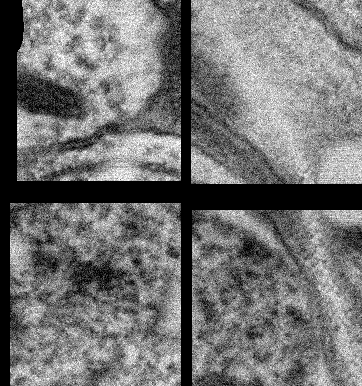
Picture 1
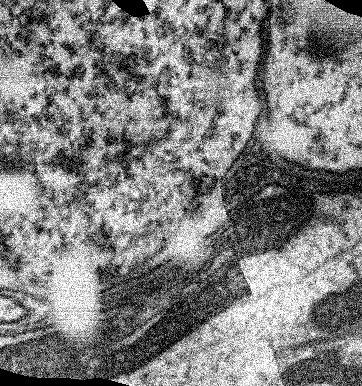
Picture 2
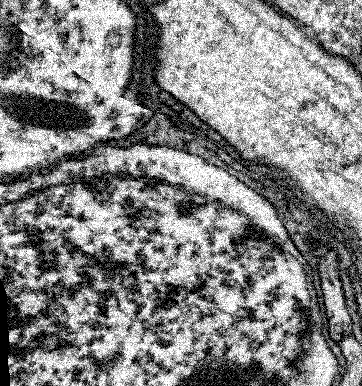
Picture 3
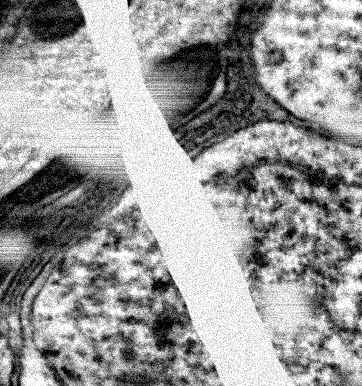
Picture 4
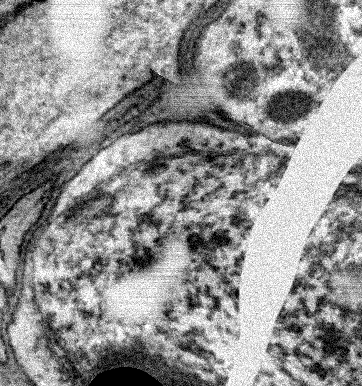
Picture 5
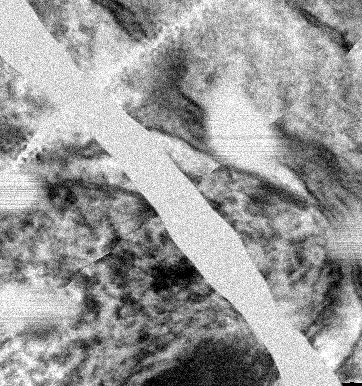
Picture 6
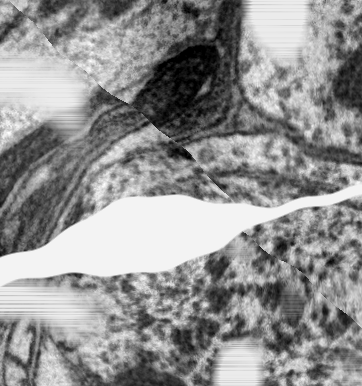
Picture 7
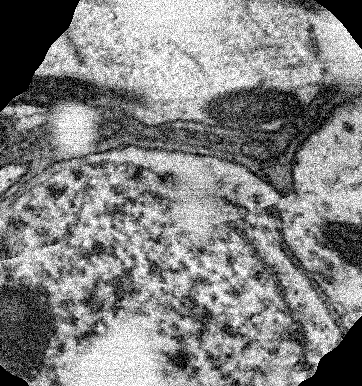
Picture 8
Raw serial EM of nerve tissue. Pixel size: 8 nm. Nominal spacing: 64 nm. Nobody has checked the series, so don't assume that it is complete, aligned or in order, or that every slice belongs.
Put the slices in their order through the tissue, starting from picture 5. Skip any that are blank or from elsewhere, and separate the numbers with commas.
5, 6, 3, 1, 8, 7, 2, 4

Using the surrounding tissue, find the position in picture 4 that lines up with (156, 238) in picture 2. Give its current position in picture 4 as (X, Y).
(121, 225)

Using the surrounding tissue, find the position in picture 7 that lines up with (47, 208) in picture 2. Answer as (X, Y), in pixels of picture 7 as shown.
(129, 337)

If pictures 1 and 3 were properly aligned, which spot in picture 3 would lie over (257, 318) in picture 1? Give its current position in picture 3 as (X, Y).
(258, 301)

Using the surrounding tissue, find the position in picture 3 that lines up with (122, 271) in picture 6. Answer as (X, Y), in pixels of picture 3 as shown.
(135, 286)

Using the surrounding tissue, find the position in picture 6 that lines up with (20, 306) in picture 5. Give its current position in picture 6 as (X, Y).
(355, 283)

